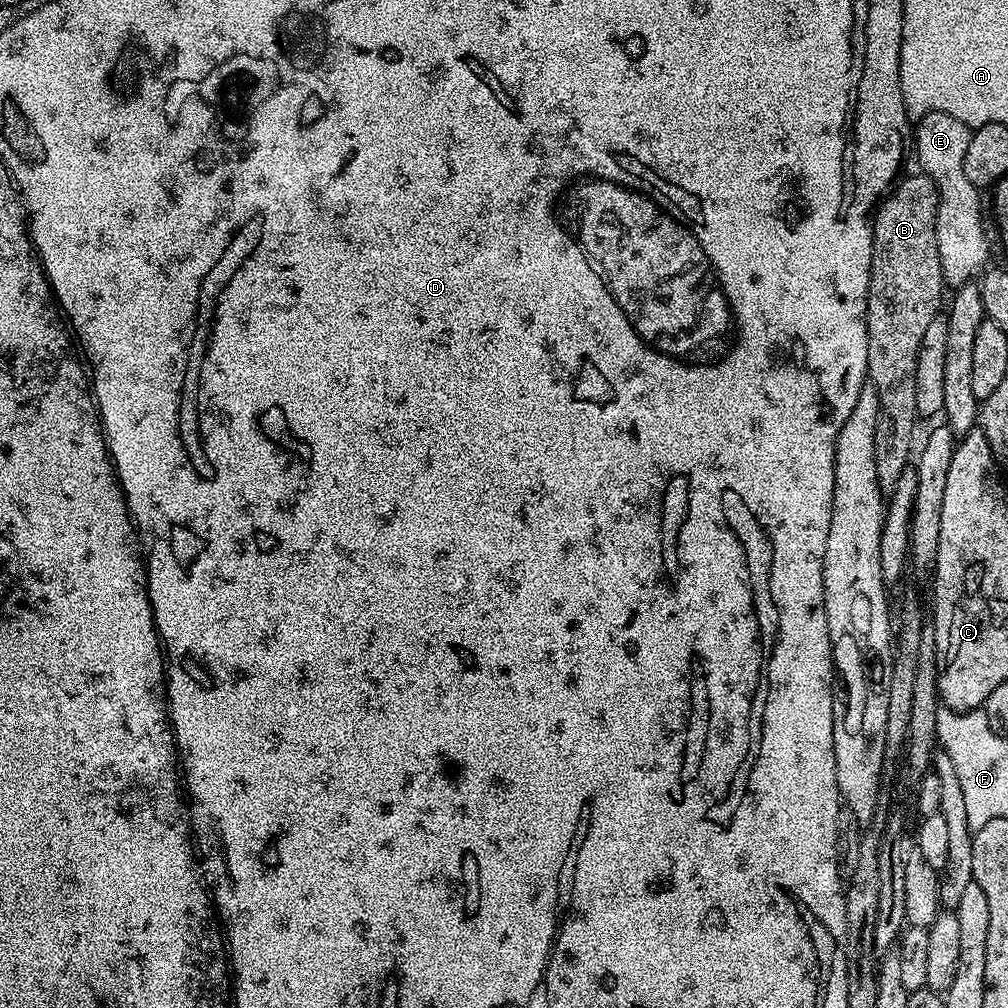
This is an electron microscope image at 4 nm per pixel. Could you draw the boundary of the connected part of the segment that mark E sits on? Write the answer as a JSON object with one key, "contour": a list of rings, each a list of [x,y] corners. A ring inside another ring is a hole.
{"contour":[[[931,112],[919,117],[916,124],[916,160],[920,163],[919,171],[928,176],[938,190],[938,210],[936,211],[936,245],[938,246],[938,262],[942,262],[942,278],[949,289],[961,288],[964,284],[975,281],[985,271],[988,260],[990,242],[986,234],[982,234],[982,222],[986,212],[980,209],[981,189],[966,178],[966,170],[962,170],[962,162],[966,162],[966,146],[970,146],[973,129],[966,122],[958,122],[950,114]]]}

